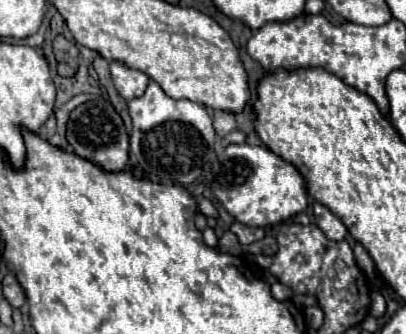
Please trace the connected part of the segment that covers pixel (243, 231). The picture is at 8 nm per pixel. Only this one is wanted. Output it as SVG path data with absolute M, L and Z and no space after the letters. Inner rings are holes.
M236 220L230 224L230 230L238 236L238 240L240 240L242 246L246 246L250 242L256 242L256 240L260 240L264 236L264 230L252 230L252 228L236 222Z

